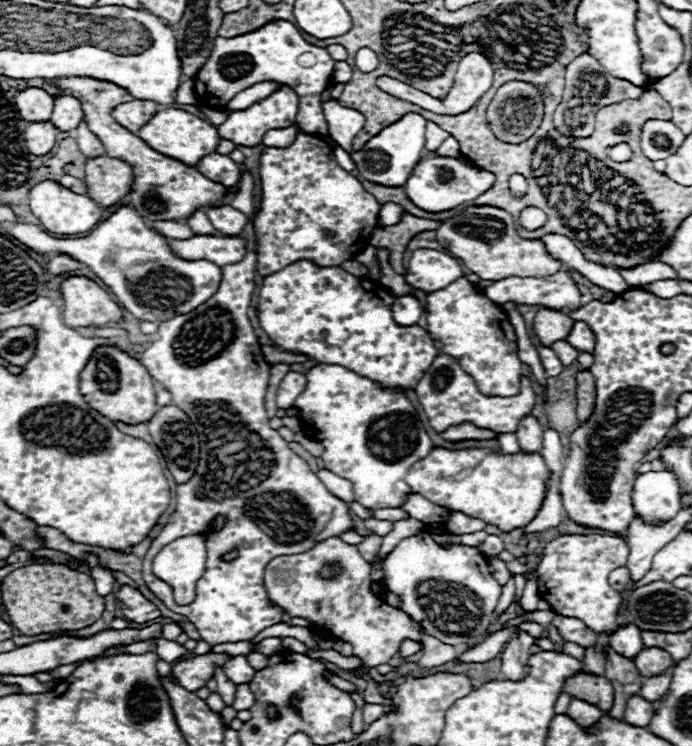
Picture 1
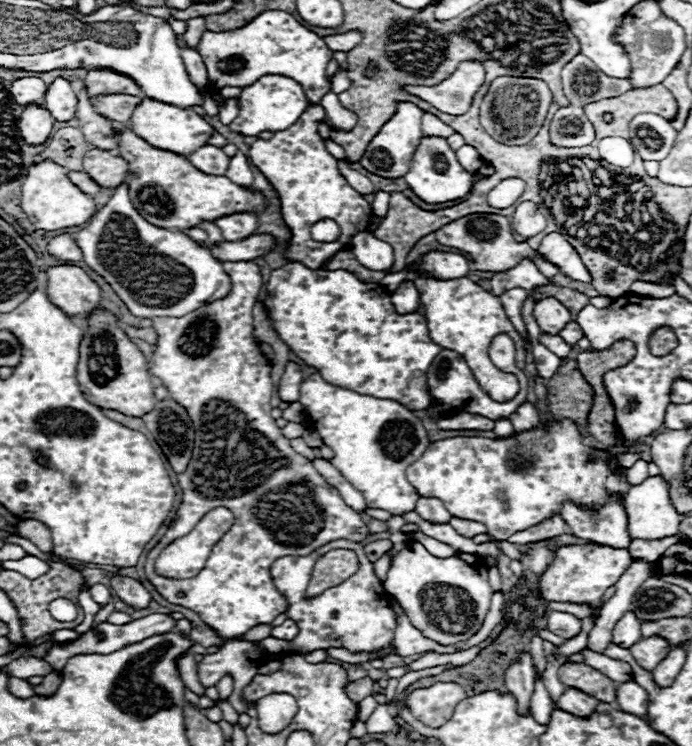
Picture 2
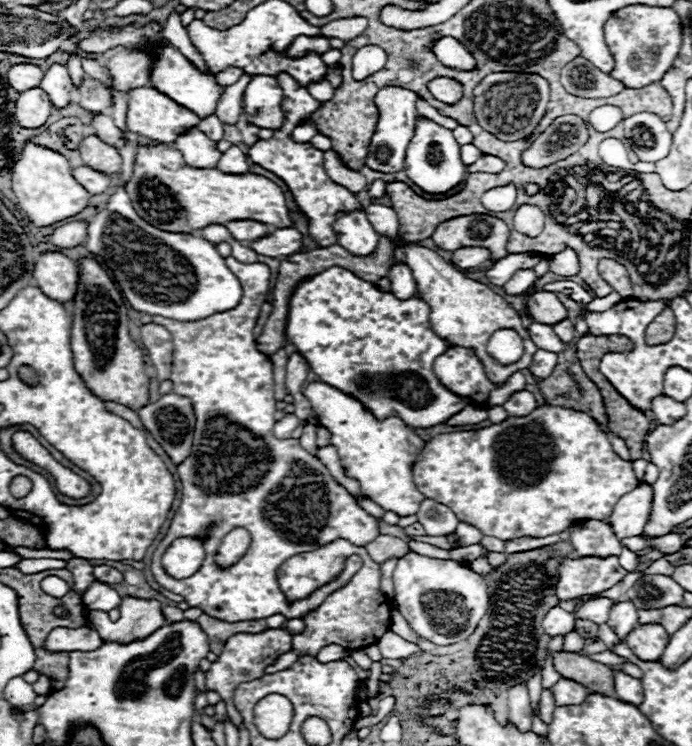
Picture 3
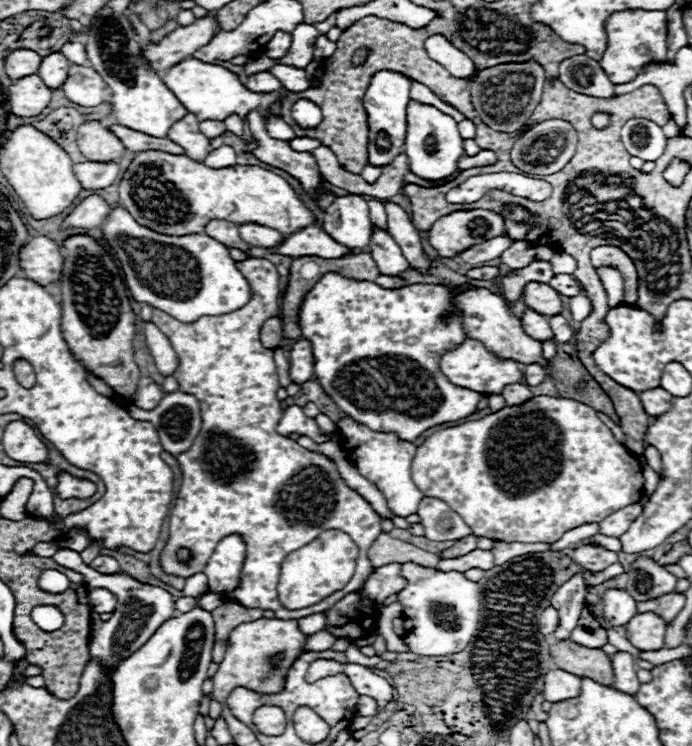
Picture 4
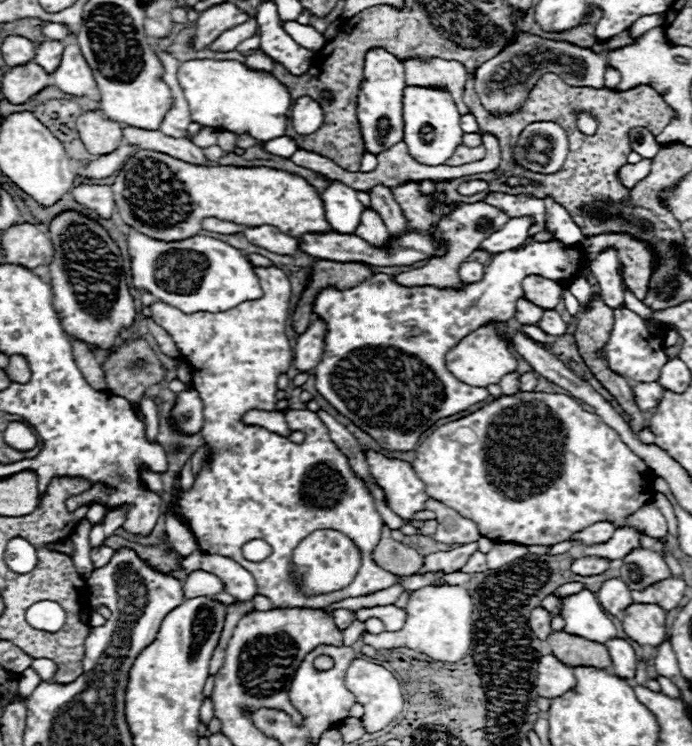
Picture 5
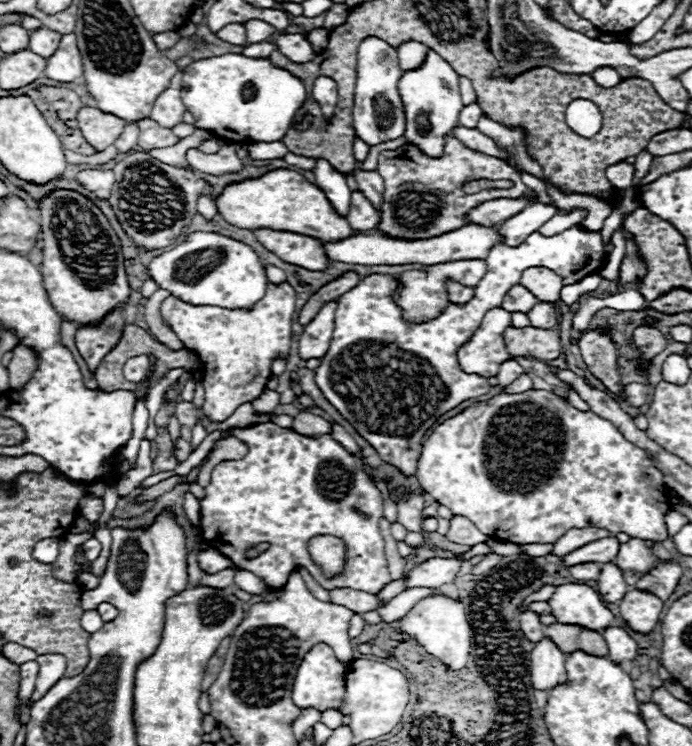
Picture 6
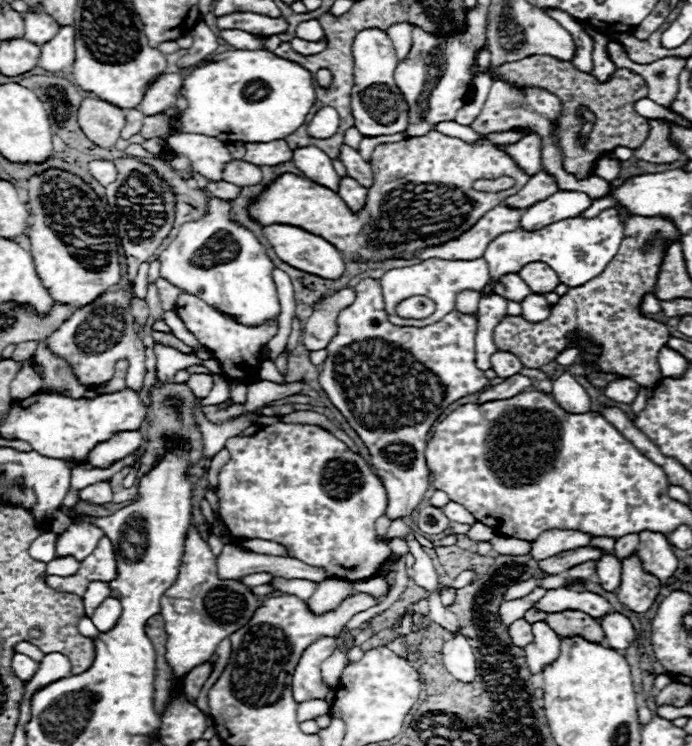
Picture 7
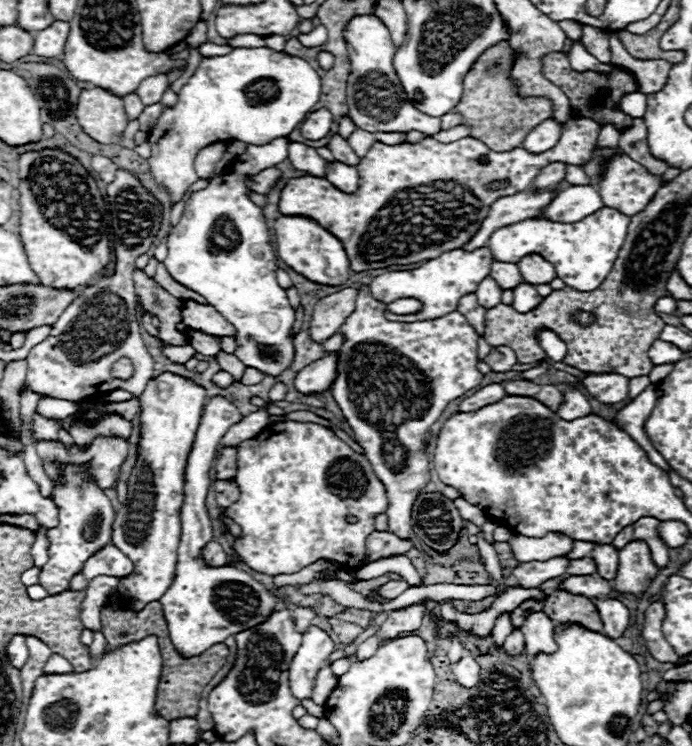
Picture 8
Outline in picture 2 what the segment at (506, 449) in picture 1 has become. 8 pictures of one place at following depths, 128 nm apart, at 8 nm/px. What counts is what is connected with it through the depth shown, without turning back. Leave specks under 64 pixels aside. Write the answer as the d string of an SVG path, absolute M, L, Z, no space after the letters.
M502 418L502 422L496 422L494 432L496 432L496 436L498 436L498 438L510 438L510 436L514 436L512 422L510 422L510 420L506 420L506 418Z

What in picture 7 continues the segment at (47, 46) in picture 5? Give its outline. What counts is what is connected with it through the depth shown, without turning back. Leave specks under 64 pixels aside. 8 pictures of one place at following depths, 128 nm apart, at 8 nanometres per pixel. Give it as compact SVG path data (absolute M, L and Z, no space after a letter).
M28 12L24 16L24 30L26 40L34 42L36 46L44 46L58 34L58 24L44 12Z

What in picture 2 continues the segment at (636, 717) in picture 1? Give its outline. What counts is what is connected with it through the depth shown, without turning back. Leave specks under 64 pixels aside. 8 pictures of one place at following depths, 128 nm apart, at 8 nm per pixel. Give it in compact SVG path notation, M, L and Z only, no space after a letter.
M624 682L616 690L616 706L638 718L644 718L648 712L648 694L636 682Z

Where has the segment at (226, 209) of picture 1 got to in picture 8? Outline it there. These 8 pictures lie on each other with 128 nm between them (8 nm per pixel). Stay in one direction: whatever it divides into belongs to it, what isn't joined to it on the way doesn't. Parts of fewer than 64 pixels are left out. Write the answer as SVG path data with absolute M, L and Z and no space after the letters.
M280 216L274 224L274 238L278 258L308 280L328 286L340 286L348 280L350 264L344 246L328 230L314 224L314 220L306 220L302 216Z

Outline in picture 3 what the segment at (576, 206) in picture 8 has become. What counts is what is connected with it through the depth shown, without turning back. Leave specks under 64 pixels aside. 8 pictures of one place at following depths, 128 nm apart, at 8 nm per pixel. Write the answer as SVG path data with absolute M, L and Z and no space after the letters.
M460 248L452 254L452 264L460 270L474 268L486 260L490 260L490 252L484 248Z

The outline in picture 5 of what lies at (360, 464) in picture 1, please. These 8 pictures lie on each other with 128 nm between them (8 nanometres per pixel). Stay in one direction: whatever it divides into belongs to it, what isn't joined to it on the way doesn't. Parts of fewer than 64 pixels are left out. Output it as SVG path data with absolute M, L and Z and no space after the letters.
M366 450L366 462L370 476L386 492L388 504L396 514L410 518L410 514L424 510L428 496L422 480L418 480L414 468L408 462L386 458L376 450Z

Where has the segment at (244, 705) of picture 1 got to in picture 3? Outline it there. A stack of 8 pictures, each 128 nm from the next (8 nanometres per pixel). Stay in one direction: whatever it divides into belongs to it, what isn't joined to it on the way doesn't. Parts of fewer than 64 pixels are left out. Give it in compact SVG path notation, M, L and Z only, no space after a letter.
M270 628L262 634L236 634L234 638L228 638L222 654L218 656L216 662L212 662L210 670L206 672L206 688L220 694L221 700L226 702L227 716L230 716L230 720L234 724L240 724L240 720L242 720L232 702L236 686L264 676L264 668L268 664L272 664L280 654L290 652L290 642L292 642L292 636L280 628L276 628L276 630Z

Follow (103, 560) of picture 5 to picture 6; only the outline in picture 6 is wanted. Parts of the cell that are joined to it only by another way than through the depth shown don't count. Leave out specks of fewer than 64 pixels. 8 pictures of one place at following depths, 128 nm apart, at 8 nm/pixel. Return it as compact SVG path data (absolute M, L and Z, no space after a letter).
M96 538L86 540L86 542L82 544L82 548L84 548L84 554L86 554L86 558L88 558L90 562L94 562L94 560L100 556L100 550L102 550L102 546L100 546L100 542L98 542Z

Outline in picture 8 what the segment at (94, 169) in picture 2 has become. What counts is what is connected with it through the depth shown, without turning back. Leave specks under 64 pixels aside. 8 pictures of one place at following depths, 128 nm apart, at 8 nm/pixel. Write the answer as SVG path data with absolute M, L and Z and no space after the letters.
M102 88L82 90L76 106L76 118L82 130L102 144L118 144L128 124L122 98Z

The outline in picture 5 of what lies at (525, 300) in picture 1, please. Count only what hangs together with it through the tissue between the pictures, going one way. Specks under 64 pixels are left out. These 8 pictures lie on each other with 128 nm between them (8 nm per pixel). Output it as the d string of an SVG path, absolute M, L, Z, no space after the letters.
M464 262L460 266L460 280L466 282L466 284L476 282L476 280L480 280L484 276L484 270L486 268L482 264L478 264L478 262Z

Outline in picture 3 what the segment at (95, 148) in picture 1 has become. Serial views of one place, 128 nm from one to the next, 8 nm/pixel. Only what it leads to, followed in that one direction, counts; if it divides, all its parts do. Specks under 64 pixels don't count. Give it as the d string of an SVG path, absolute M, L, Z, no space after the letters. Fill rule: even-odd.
M72 54L72 58L68 60L68 74L70 74L70 78L72 78L72 82L74 82L74 86L76 86L76 88L78 88L78 86L82 84L82 80L88 76L88 74L82 70L80 56ZM102 114L94 116L94 118L92 118L92 128L94 128L94 134L96 134L102 142L106 142L106 144L110 144L110 146L116 146L116 148L122 148L122 146L124 146L122 132L118 130L118 126L114 124L114 120L112 120L110 116L102 116Z

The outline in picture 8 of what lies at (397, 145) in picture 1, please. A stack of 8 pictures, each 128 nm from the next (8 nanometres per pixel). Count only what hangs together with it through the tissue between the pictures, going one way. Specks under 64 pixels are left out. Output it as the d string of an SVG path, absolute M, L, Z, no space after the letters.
M376 16L352 18L346 32L346 46L352 64L352 72L346 88L346 104L350 120L366 132L410 132L418 130L424 134L440 132L440 118L426 116L410 104L402 84L394 72L392 60L396 46L390 40L388 28Z

